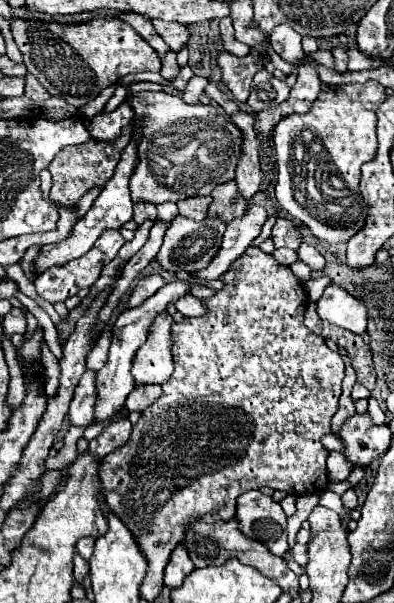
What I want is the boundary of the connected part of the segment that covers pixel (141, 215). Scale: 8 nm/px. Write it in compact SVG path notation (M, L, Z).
M142 203L142 205L134 205L134 221L138 225L142 225L146 219L156 221L156 207L150 203Z

